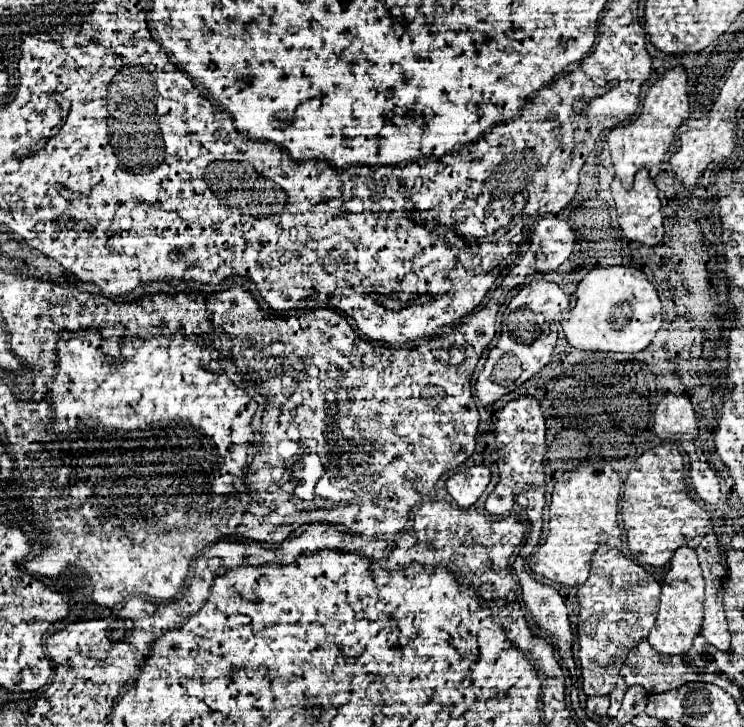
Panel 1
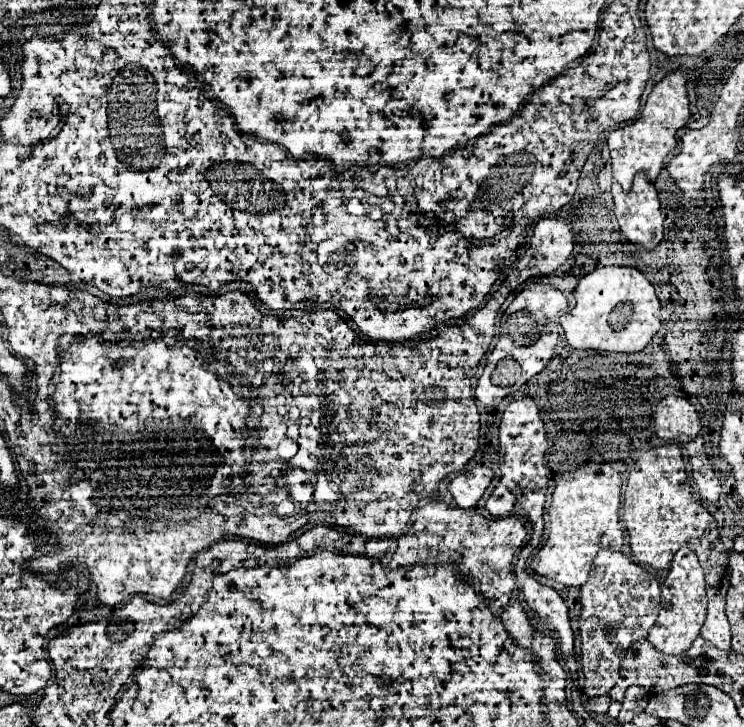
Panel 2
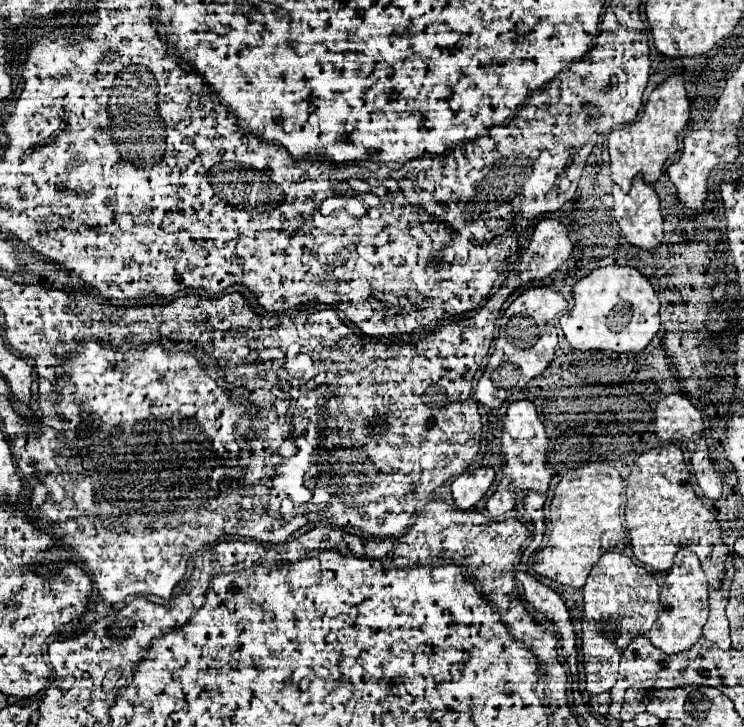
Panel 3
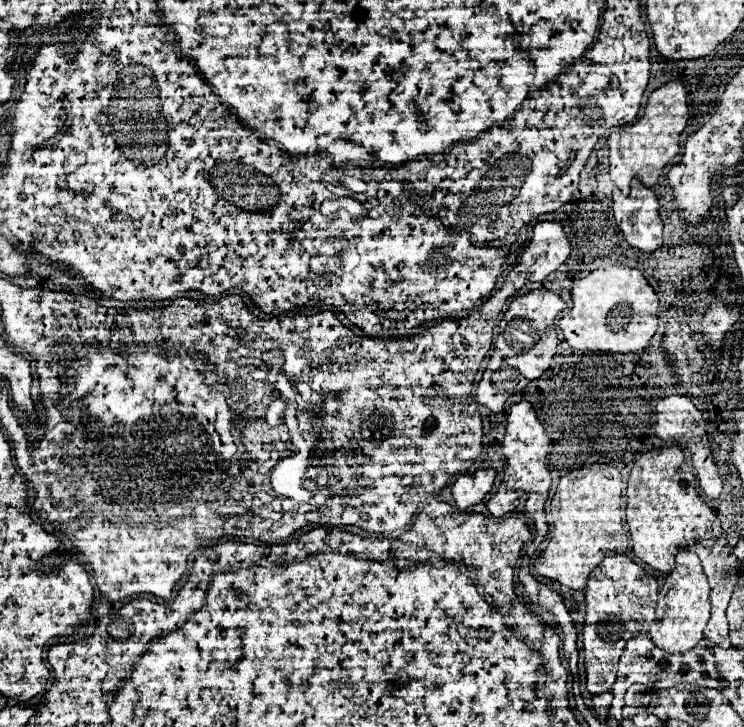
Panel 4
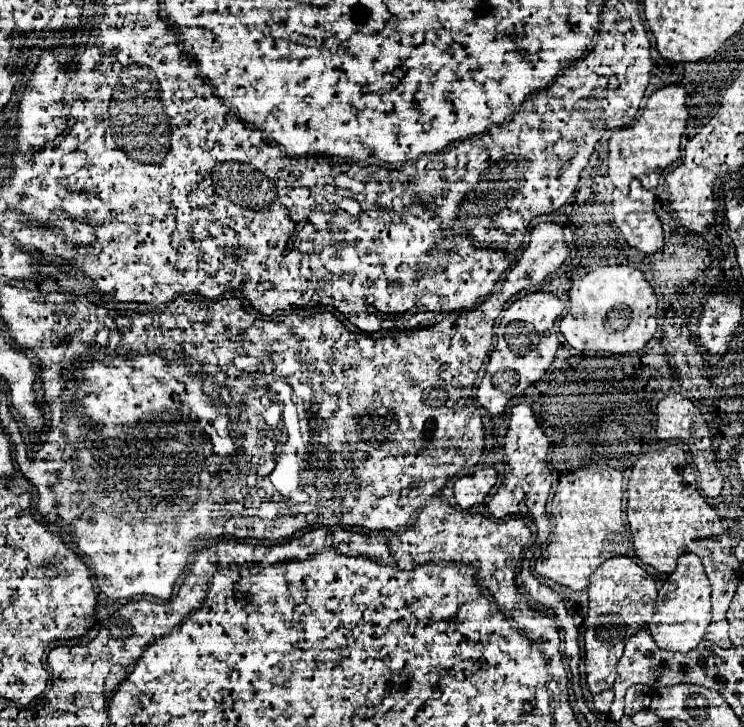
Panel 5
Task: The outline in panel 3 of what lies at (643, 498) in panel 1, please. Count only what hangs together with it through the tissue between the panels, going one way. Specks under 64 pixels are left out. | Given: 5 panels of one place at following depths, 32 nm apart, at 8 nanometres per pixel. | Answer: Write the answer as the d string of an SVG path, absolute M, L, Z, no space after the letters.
M676 444L648 450L636 460L626 486L626 524L634 556L654 570L670 570L682 546L704 544L704 552L716 552L724 544L720 522L698 498L692 474Z

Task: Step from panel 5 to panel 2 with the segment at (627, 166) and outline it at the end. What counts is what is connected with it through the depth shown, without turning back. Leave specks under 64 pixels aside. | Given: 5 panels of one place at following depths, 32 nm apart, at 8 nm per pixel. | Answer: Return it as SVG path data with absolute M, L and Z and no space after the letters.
M676 70L654 86L638 120L622 128L616 128L608 134L614 180L624 188L624 192L632 188L632 178L636 176L636 172L646 172L646 178L650 182L658 178L660 170L664 168L666 156L676 148L676 132L686 126L688 118L690 118L690 110L688 110L686 78L680 70Z

